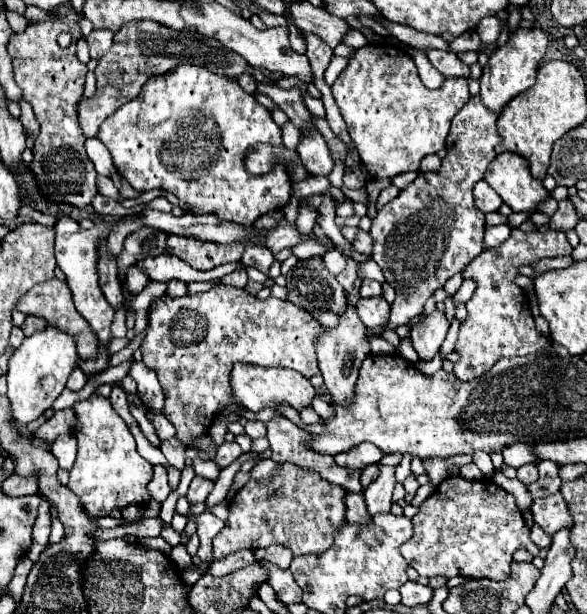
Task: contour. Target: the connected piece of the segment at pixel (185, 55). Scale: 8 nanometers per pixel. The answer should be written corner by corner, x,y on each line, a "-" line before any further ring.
132,21
122,25
122,29
114,35
114,45
110,51
98,61
96,67
96,95
92,99
80,99
78,103
78,117
80,127
86,137
96,137
100,123
118,111
124,103
138,97
142,85
156,75
166,73
168,69
174,69
176,65
190,63
190,65
204,65
210,71
218,75
226,75
232,79
238,79
244,71
250,71
256,81
272,83
270,77
266,77
262,71
256,71
248,65
246,59
238,57
238,53
230,53
230,49
222,49
218,41
212,37
198,37
198,33
186,33
186,31
174,31
170,27
158,25
154,21

